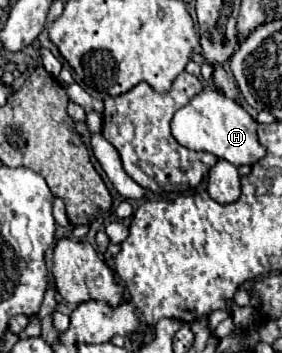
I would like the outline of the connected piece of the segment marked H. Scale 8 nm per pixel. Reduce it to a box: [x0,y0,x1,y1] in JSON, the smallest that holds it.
[171,88,265,166]

